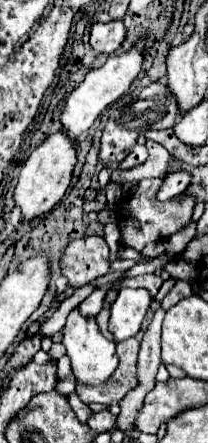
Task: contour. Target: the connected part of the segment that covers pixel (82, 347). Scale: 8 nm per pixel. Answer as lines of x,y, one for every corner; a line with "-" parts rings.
75,307
69,315
67,315
67,323
63,325
63,329
59,331
61,333
61,343
65,345
67,349
67,357
71,359
71,369
73,369
73,375
85,383
85,385
101,385
105,383
111,373
117,369
117,355
115,355
115,343
107,337
103,337
99,333
99,327
95,323
95,317
83,317
79,313
79,309

